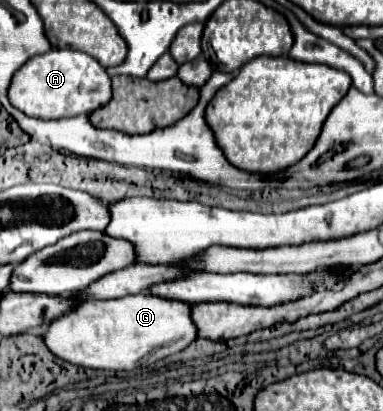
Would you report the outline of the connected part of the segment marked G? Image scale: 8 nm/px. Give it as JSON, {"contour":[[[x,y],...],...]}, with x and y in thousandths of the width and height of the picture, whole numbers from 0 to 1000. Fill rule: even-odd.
{"contour":[[[363,713],[316,727],[227,732],[196,757],[144,776],[112,810],[112,825],[123,830],[133,859],[206,893],[295,903],[389,893],[415,873],[478,854],[514,820],[514,800],[499,781],[504,742],[431,727],[436,723],[405,723],[399,713]],[[290,815],[316,820],[290,830]]]}

